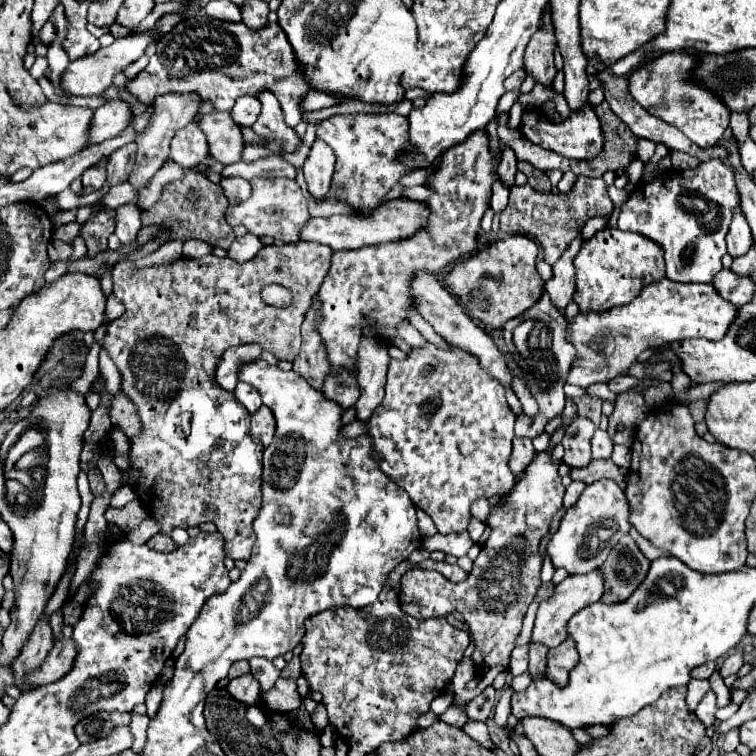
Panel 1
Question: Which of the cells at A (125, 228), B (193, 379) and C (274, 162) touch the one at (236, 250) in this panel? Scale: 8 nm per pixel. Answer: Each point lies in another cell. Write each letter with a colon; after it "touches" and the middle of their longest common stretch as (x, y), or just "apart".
A: apart
B: touches (246, 261)
C: apart

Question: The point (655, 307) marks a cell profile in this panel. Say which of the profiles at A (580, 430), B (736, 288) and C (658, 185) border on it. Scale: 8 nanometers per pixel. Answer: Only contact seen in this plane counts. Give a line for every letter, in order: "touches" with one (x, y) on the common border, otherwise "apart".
A: apart
B: touches (721, 297)
C: touches (686, 283)

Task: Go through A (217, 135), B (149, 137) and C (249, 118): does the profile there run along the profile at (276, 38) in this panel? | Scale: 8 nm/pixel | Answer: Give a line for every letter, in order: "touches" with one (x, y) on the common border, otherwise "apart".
A: touches (222, 110)
B: touches (179, 93)
C: touches (241, 96)

